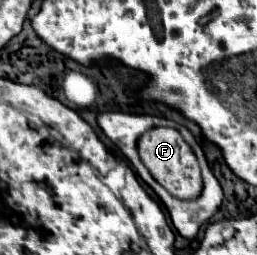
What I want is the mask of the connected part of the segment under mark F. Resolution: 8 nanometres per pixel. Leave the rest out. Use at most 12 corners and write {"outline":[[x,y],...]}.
{"outline":[[150,129],[140,159],[174,197],[200,195],[196,155],[176,129]]}

